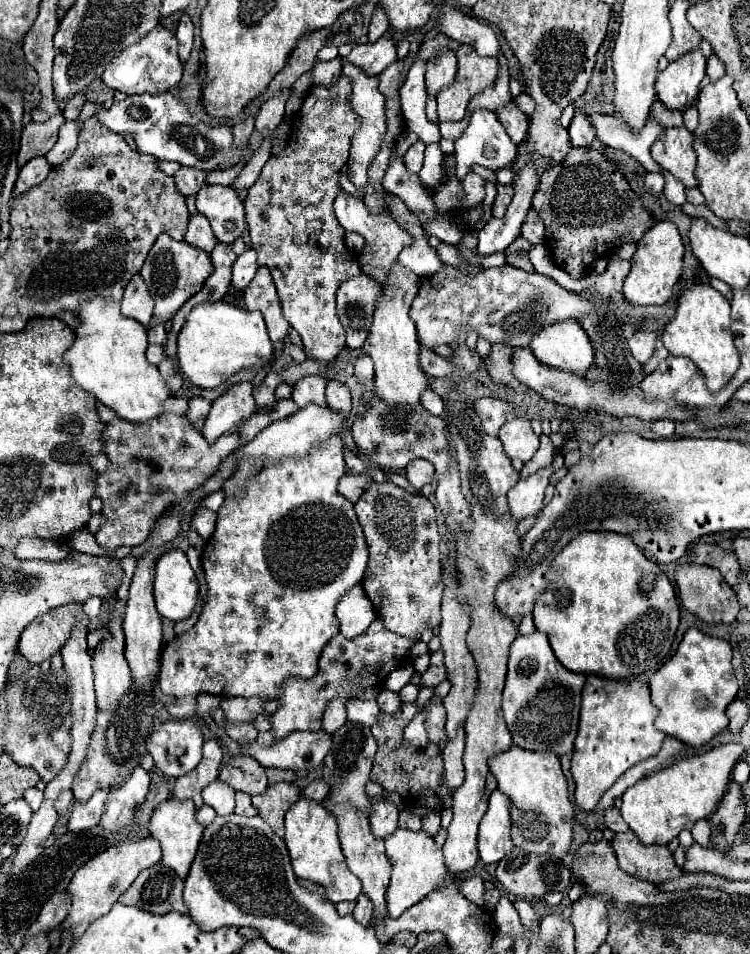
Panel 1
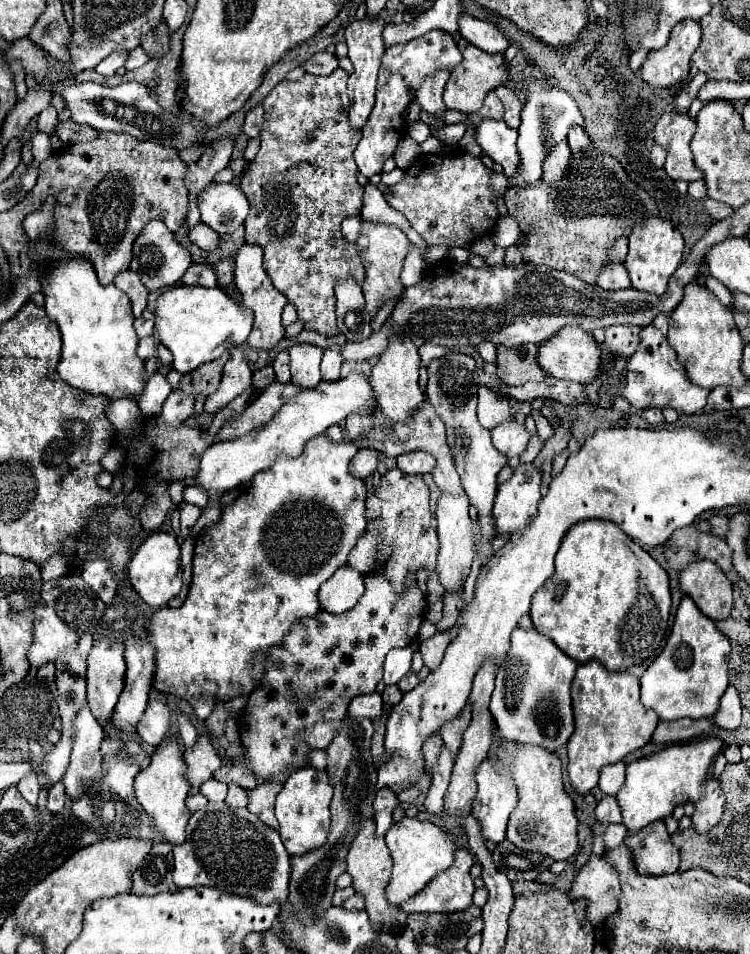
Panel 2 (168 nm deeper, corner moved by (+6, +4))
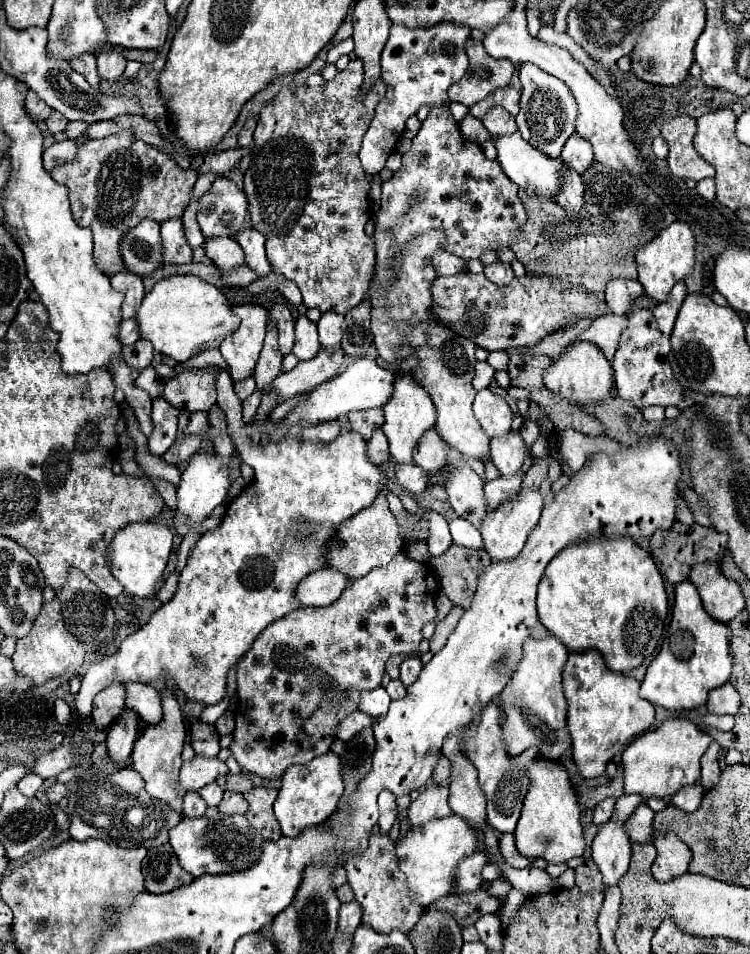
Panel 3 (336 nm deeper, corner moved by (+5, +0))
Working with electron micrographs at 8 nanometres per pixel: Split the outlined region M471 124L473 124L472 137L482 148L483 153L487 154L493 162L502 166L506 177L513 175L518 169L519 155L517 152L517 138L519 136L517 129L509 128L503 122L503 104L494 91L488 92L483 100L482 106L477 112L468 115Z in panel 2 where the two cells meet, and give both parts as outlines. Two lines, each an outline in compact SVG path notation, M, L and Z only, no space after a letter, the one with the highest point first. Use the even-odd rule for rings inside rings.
M494 91L488 92L483 100L482 106L477 112L468 115L471 124L479 123L479 119L493 118L493 120L503 119L503 104Z
M479 119L473 125L473 139L493 162L502 166L506 177L513 175L518 169L519 155L517 152L517 129L509 128L503 119Z

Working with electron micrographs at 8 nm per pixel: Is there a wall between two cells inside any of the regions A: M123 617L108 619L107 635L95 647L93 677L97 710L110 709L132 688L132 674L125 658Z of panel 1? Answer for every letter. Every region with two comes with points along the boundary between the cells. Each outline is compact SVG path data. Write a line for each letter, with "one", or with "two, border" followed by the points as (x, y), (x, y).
A: one

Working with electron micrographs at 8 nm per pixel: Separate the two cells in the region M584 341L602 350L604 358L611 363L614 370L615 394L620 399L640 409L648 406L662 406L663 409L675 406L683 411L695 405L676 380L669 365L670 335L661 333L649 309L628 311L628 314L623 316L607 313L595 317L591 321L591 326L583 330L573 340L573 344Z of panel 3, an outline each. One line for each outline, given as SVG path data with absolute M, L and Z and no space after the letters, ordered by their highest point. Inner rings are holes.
M649 309L628 311L626 315L628 324L620 334L617 351L610 362L614 370L615 394L640 409L648 406L662 406L663 409L675 406L683 411L694 406L695 402L686 395L669 365L670 335L661 333Z
M607 313L600 317L595 317L591 321L591 326L583 330L573 344L587 341L602 350L604 358L612 362L615 351L619 345L620 334L623 333L624 327L628 324L627 315L617 316Z

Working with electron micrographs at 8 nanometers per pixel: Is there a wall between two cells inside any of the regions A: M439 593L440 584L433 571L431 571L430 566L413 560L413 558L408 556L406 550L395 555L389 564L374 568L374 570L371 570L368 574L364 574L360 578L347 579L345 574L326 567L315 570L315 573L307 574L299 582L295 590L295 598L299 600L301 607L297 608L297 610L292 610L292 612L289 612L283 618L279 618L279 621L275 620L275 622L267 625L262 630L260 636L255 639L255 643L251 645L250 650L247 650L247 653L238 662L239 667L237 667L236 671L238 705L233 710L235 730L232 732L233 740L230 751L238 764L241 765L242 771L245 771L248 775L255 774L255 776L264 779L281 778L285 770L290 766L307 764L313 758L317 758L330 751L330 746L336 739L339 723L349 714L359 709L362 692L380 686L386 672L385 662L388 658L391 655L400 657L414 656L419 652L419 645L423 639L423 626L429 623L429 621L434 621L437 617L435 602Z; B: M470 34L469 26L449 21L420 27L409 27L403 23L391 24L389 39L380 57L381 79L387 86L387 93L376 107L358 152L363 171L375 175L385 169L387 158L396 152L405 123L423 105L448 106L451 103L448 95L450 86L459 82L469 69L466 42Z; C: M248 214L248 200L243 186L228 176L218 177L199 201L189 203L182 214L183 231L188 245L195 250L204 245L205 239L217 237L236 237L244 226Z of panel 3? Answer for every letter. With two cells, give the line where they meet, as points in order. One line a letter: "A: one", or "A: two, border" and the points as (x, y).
A: two, border (349, 579), (339, 596), (327, 605), (301, 607)
B: one
C: two, border (198, 201), (195, 210), (195, 220), (205, 238)

